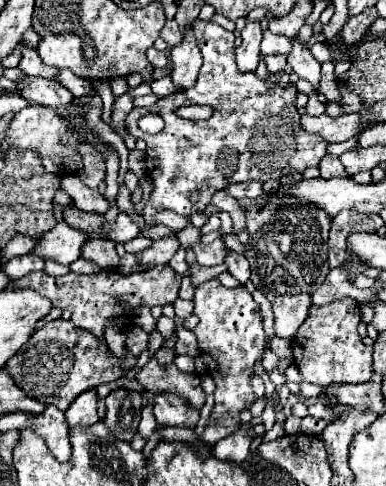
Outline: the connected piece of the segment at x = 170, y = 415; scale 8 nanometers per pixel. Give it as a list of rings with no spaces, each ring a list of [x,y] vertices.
[[[159,395],[153,401],[153,415],[159,425],[177,425],[193,429],[199,421],[199,411],[189,411],[183,399],[175,395]]]

